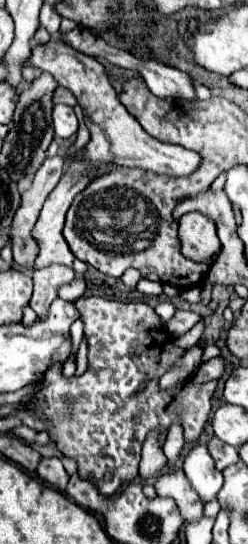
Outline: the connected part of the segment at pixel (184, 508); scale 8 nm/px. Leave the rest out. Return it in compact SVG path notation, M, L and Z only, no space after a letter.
M172 470L172 472L162 474L154 482L154 488L158 496L168 496L176 500L180 514L184 516L186 522L194 522L202 516L202 500L196 494L196 490L190 486L184 470L178 470L178 472Z

